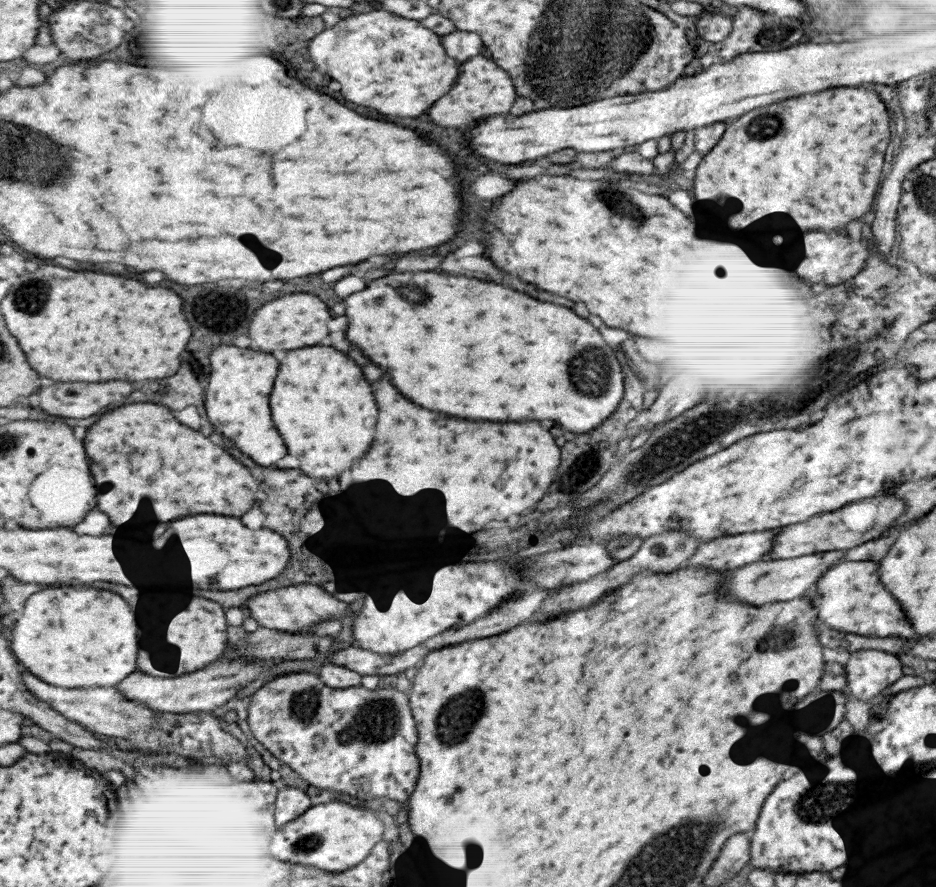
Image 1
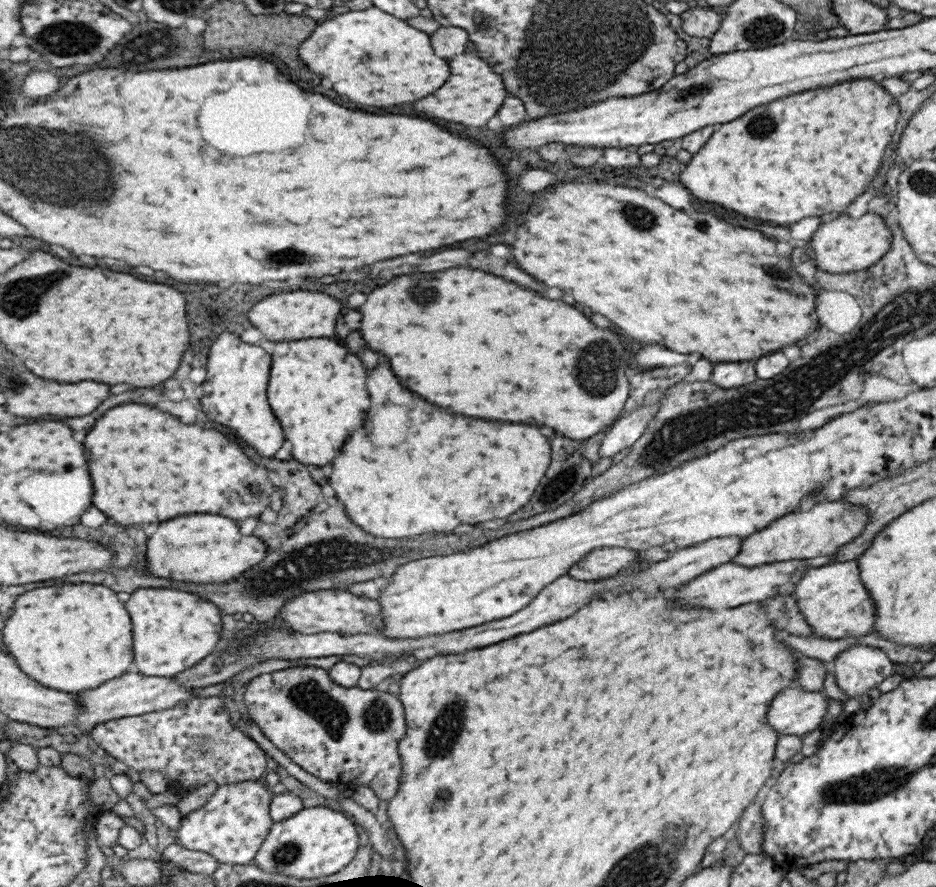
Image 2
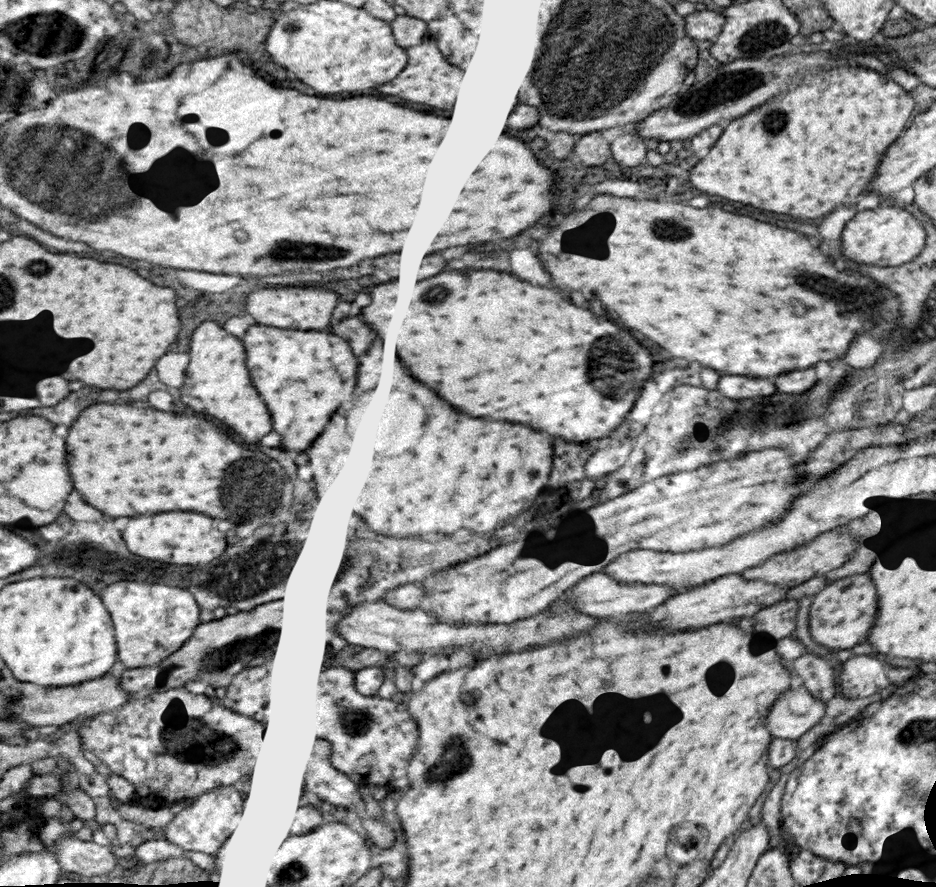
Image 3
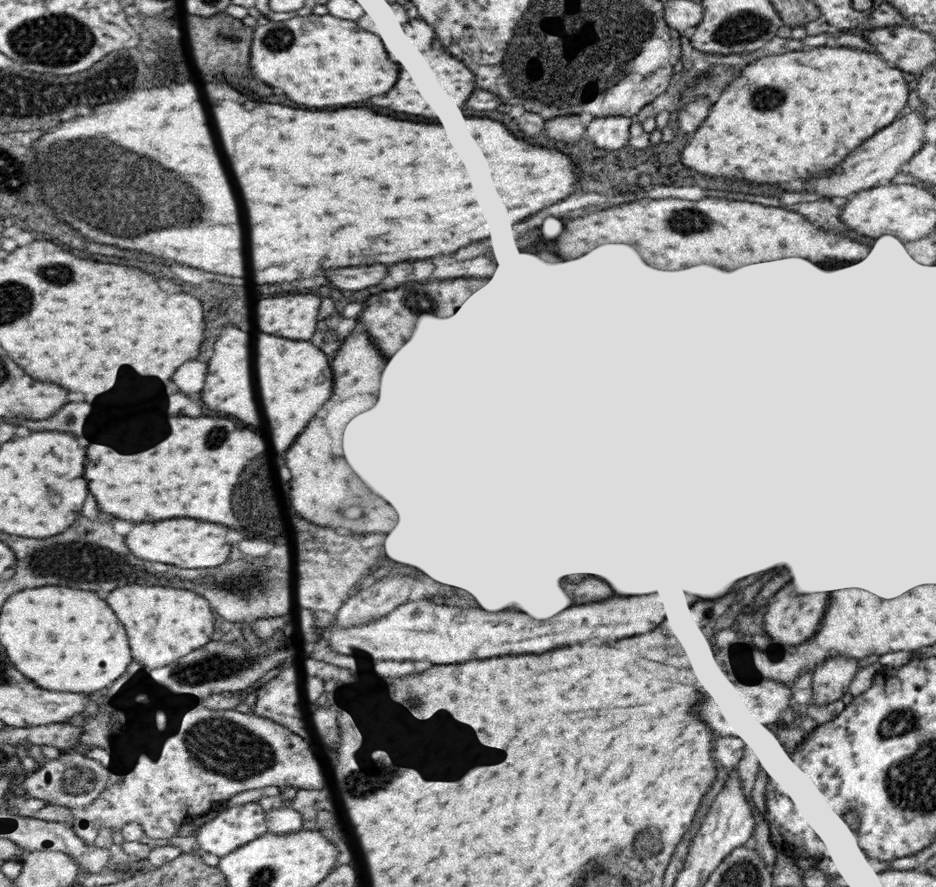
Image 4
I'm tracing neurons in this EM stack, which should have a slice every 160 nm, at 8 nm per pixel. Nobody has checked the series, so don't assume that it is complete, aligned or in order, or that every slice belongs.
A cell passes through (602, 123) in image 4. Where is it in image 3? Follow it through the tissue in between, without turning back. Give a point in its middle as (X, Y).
(627, 148)

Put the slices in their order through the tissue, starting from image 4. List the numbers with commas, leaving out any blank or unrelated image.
4, 3, 2, 1

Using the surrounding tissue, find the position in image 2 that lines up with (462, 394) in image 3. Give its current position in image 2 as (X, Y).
(458, 393)

